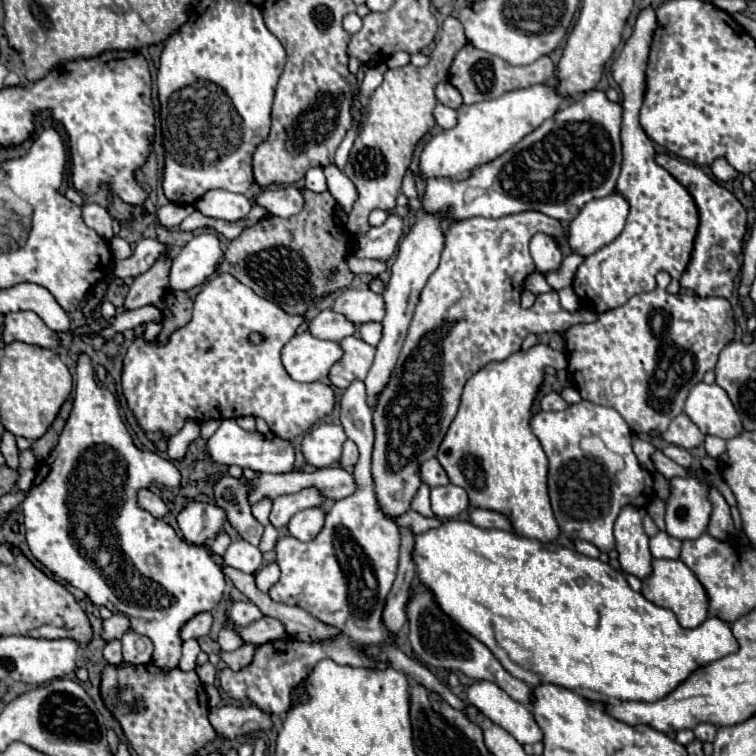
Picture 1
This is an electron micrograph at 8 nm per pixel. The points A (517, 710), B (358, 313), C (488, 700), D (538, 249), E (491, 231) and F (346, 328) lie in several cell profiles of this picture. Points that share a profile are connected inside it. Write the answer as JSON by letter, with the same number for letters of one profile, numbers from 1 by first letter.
{"A":1,"B":2,"C":1,"D":3,"E":4,"F":5}

